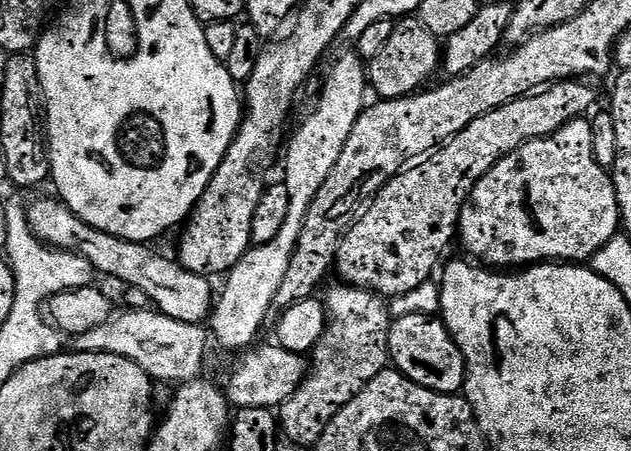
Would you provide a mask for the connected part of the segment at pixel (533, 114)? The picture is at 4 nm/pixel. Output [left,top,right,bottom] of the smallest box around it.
[335,79,597,299]

